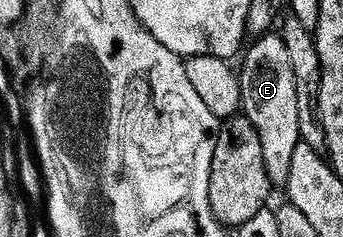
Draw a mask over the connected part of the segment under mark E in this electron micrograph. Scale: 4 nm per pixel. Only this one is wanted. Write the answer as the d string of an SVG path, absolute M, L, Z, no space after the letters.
M277 31L266 32L251 44L254 45L241 53L242 65L236 68L242 99L240 112L248 118L248 122L252 122L252 126L256 126L260 134L260 154L264 154L264 170L271 185L282 186L288 178L288 162L292 160L292 150L300 142L292 62L288 59L288 50Z

